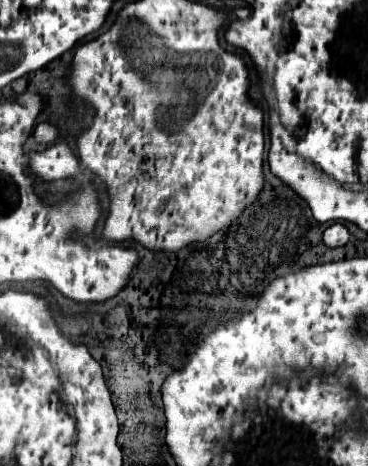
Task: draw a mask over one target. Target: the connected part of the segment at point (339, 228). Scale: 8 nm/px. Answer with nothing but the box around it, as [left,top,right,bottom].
[323,223,349,247]

